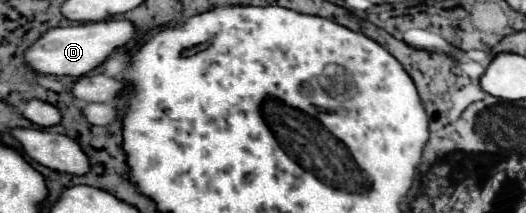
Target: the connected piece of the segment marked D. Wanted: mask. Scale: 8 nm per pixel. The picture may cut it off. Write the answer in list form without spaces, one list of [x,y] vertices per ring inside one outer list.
[[[126,18],[90,22],[90,24],[68,26],[68,28],[52,28],[26,52],[26,60],[36,72],[78,78],[102,66],[116,48],[126,46],[130,40],[134,40],[134,36],[136,36],[136,26]]]

